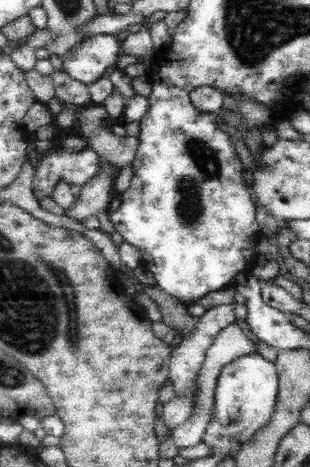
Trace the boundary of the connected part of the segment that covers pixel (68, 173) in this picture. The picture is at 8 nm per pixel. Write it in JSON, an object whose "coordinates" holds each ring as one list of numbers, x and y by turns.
{"coordinates":[[90,146,78,153,51,149,44,153,43,157,36,168,33,180,33,192,36,198,50,196,59,180,82,186,94,176,98,176,102,168,102,161]]}

